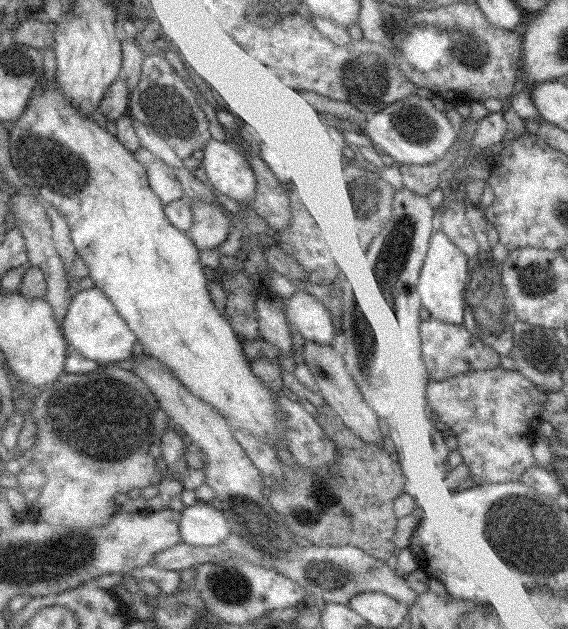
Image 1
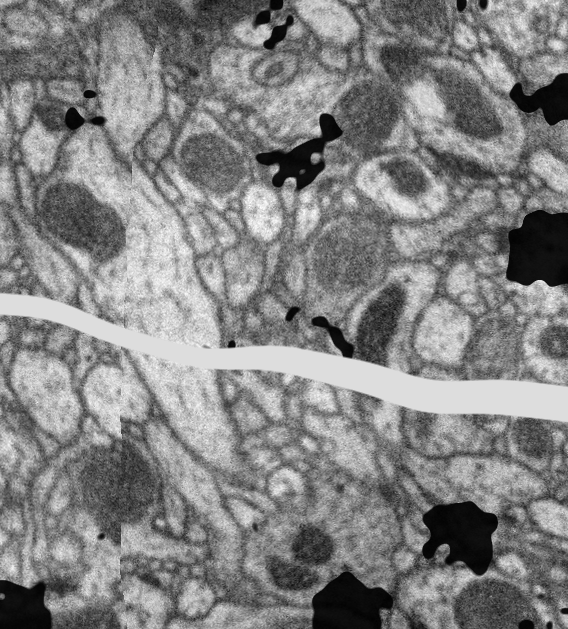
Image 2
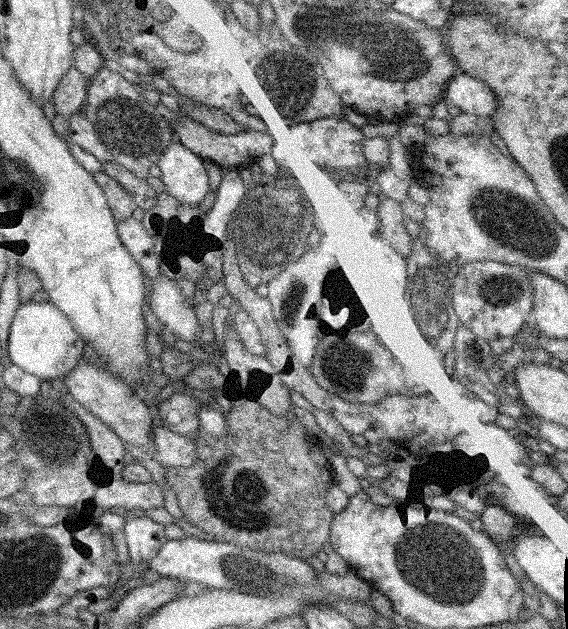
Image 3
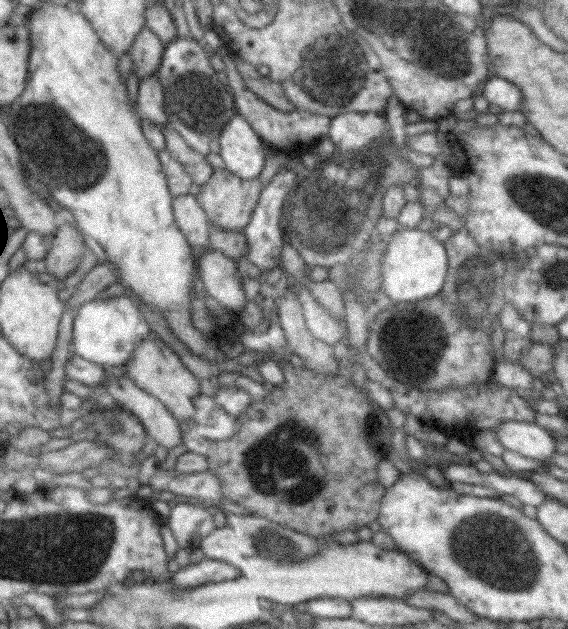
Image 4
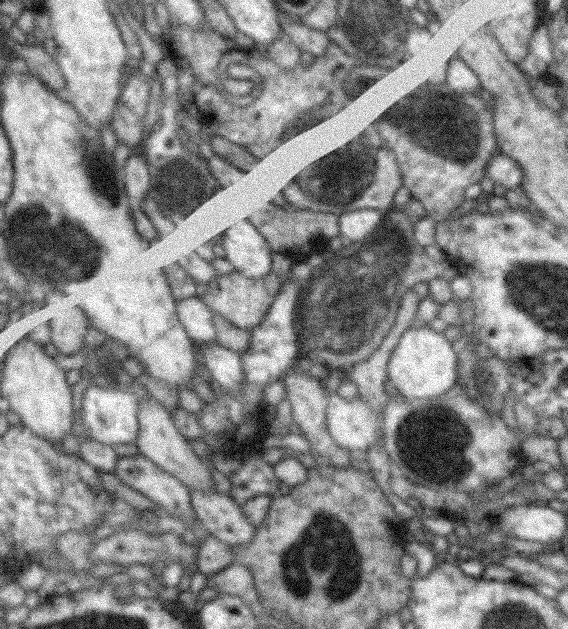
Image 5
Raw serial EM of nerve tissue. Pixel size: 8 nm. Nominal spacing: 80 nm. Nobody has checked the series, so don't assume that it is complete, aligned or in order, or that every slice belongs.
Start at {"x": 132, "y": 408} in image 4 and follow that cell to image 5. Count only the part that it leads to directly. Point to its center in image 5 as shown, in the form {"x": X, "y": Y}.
{"x": 137, "y": 472}

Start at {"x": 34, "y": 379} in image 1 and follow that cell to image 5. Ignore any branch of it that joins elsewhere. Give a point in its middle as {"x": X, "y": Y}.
{"x": 36, "y": 390}

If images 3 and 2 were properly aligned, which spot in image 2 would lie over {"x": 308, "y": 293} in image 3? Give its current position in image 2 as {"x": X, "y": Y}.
{"x": 392, "y": 321}

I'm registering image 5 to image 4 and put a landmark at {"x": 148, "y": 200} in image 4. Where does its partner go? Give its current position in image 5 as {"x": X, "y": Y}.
{"x": 155, "y": 300}

